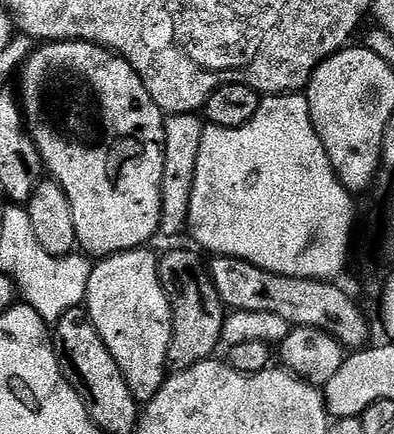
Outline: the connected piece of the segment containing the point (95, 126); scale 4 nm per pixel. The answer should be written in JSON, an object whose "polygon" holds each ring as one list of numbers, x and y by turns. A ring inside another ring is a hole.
{"polygon":[[48,42,40,45,31,54,17,74,19,90,17,97,21,103,24,123,43,157,46,173,54,181,61,184,65,196,69,196,69,208,73,208,73,228,75,241,88,255,96,259,107,257,108,254,120,254,126,250,138,250,146,247,151,237,158,235,159,221,162,216,162,168,163,168,163,111,153,104,149,92,145,92,145,84,137,76,137,72,118,54,112,54,103,46,96,46,93,42]]}

